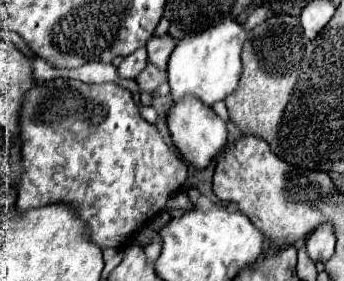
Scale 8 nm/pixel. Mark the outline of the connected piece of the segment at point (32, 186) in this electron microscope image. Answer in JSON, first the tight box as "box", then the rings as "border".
{"box":[17,78,187,248],"border":[[[69,78],[37,82],[25,94],[21,138],[23,176],[19,182],[17,210],[25,212],[53,202],[71,204],[85,220],[91,240],[101,248],[123,248],[139,228],[165,208],[167,198],[177,192],[187,178],[185,162],[169,150],[161,132],[141,118],[137,104],[131,100],[131,92],[113,82],[97,86]]]}

